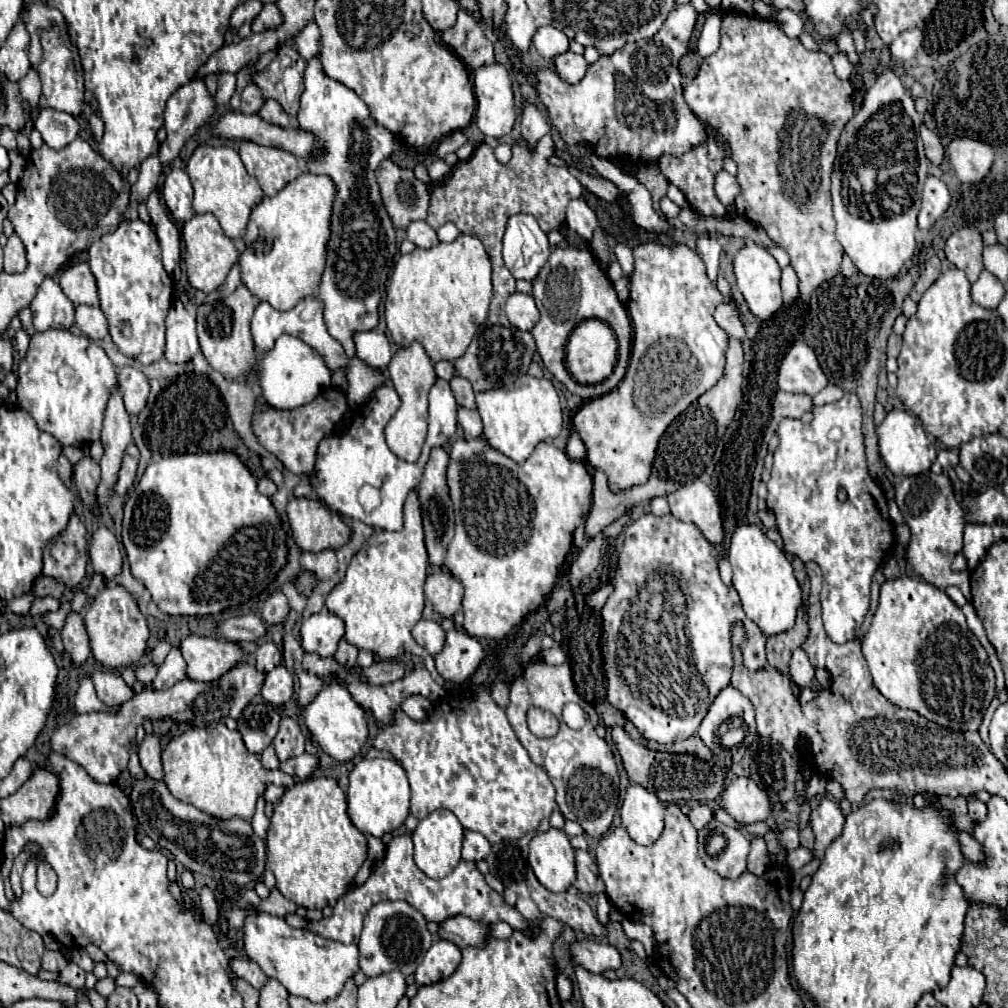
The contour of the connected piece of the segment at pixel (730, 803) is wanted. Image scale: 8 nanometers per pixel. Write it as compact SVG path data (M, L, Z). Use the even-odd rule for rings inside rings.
M738 777L728 783L720 795L720 805L742 825L766 821L772 811L766 793L750 777Z

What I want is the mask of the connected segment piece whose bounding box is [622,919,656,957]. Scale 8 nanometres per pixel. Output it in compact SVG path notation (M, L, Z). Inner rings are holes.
M622 919L622 927L624 927L624 933L630 937L630 939L638 939L642 941L648 957L654 955L654 947L656 947L656 939L654 939L654 933L650 927L646 927L644 923L632 923L628 919Z

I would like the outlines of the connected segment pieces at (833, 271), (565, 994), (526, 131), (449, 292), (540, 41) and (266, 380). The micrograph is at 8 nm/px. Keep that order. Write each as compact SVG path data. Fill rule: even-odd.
M724 13L720 49L704 59L694 79L684 83L684 97L692 113L724 139L738 165L740 193L734 201L738 213L760 225L790 255L790 265L800 279L800 297L808 299L818 285L838 275L844 255L834 235L830 173L840 131L854 115L850 81L836 77L824 51L810 51L798 39L786 37L776 21L746 13Z
M563 973L556 976L556 990L562 1001L568 1001L572 997L572 981Z
M524 105L522 111L522 137L526 143L536 145L546 133L550 133L550 125L536 105Z
M460 233L450 243L438 243L432 249L414 249L396 261L390 285L386 289L386 325L398 347L406 347L412 341L422 343L432 363L442 359L458 359L470 345L480 323L488 317L488 305L492 297L492 267L482 241L474 235Z
M542 27L534 35L534 47L544 59L554 59L556 55L562 55L568 51L568 37L558 31L556 27Z
M292 335L278 337L274 349L266 351L256 369L256 381L262 397L276 409L296 409L310 403L323 388L331 386L331 371L324 365L322 357L314 353L304 341Z

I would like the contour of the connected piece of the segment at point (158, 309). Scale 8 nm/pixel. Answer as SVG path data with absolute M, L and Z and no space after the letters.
M136 219L122 221L116 231L102 235L88 251L90 269L98 283L100 309L108 319L114 345L144 365L164 357L164 319L173 301L174 282L160 261L160 245L152 225Z

